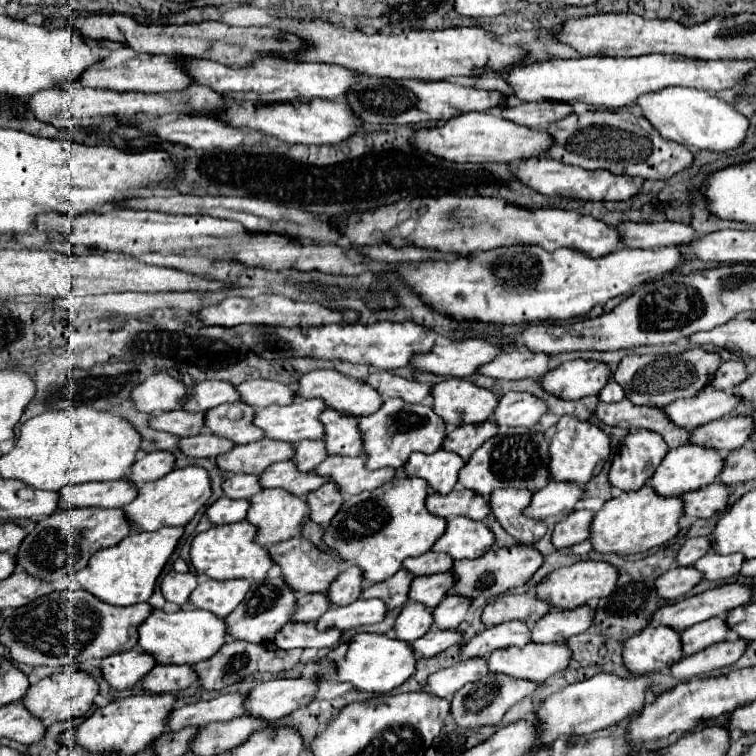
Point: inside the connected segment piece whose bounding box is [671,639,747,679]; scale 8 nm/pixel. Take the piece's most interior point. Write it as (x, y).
(720, 655)

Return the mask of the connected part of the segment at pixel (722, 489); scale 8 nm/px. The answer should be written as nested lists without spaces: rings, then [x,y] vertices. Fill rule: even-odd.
[[[715,481],[705,489],[697,489],[697,493],[687,493],[683,499],[685,515],[695,517],[713,517],[727,509],[727,499],[731,495],[731,487]]]

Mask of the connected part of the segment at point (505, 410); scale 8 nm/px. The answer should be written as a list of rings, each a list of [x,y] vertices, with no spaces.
[[[511,391],[499,399],[499,407],[495,409],[493,419],[497,421],[497,425],[533,427],[545,413],[549,413],[549,407],[539,397],[531,393]]]

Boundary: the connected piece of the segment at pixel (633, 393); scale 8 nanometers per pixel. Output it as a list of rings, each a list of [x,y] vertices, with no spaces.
[[[701,347],[667,355],[627,355],[617,365],[613,379],[625,389],[625,395],[631,403],[663,409],[677,399],[693,397],[701,389],[705,389],[705,385],[709,385],[711,379],[715,377],[719,365],[721,365],[719,353],[703,351]]]

